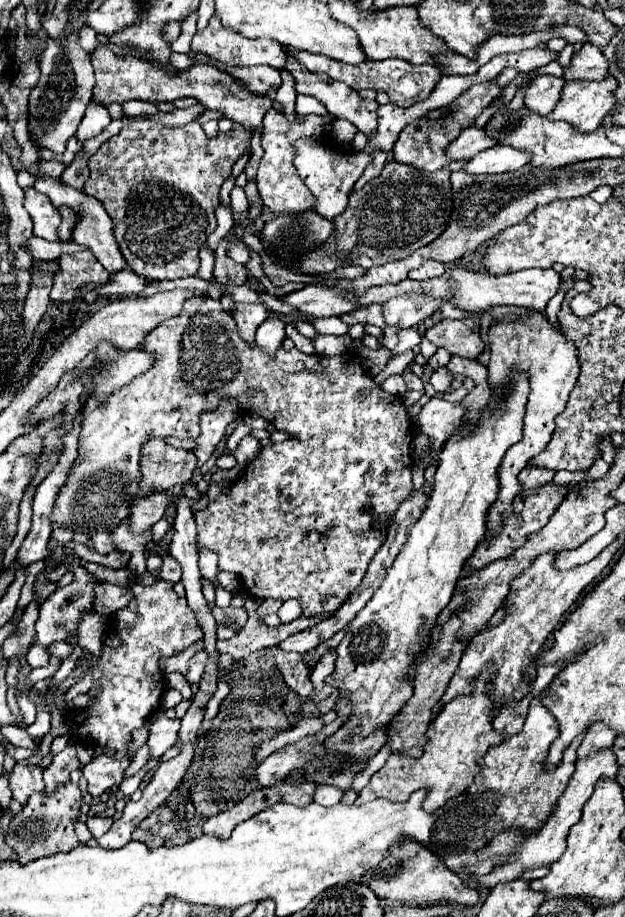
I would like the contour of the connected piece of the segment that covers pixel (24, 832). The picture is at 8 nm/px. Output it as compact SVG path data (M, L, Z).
M66 783L56 789L54 795L32 795L28 805L14 815L10 823L10 833L6 835L6 843L16 851L18 863L26 865L34 859L54 855L58 851L66 853L78 847L78 837L74 833L74 823L78 819L78 809L80 809L80 799L82 791L76 783Z

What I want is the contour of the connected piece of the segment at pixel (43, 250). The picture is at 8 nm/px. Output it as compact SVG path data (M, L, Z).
M32 235L30 241L26 241L26 251L30 253L30 257L40 259L40 261L48 261L48 259L58 261L60 255L64 255L64 253L76 253L76 251L84 251L84 249L88 249L88 247L82 247L74 241L70 241L70 243L62 243L62 241L52 243L52 241L40 239L36 235Z

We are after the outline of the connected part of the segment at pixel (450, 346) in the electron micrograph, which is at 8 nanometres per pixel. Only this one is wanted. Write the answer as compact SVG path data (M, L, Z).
M480 315L458 321L442 319L426 333L426 339L430 339L436 347L446 347L452 355L466 359L478 359L486 347L480 339Z

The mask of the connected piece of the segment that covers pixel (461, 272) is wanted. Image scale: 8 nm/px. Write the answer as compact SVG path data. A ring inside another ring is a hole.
M446 269L444 275L428 279L428 281L412 281L406 279L402 283L396 285L376 285L370 287L362 297L354 297L352 293L346 293L344 297L352 303L358 303L360 307L372 305L372 303L386 303L392 297L400 295L400 293L424 293L436 301L450 301L452 305L456 305L458 309L470 313L470 311L484 311L492 305L520 305L520 307L532 307L538 311L544 311L548 301L556 295L560 287L560 275L554 269L522 269L516 273L508 273L508 275L490 275L490 273L482 273L482 271L468 271L468 269Z

